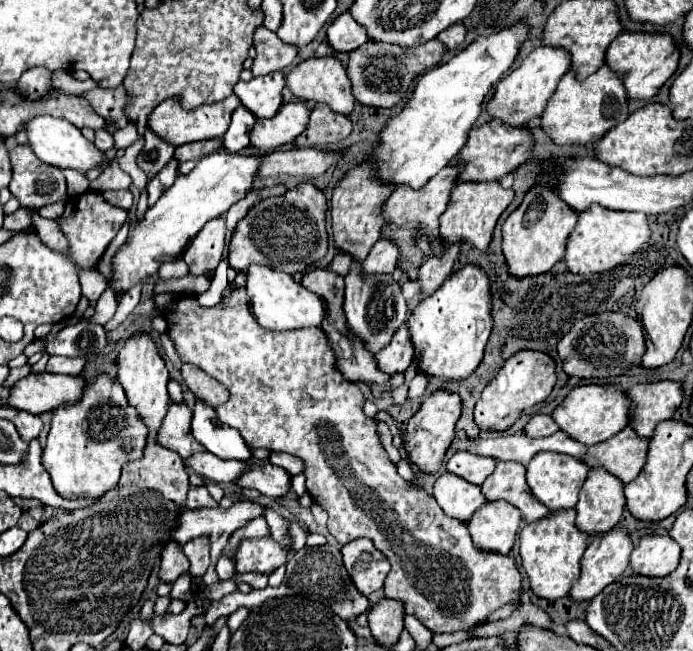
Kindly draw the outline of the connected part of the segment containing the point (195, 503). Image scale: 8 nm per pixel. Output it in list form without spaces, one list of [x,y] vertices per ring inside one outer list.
[[[191,486],[189,488],[189,494],[187,494],[187,502],[185,502],[187,508],[195,510],[195,508],[211,508],[211,506],[217,506],[217,502],[211,498],[211,494],[207,492],[205,486]]]

